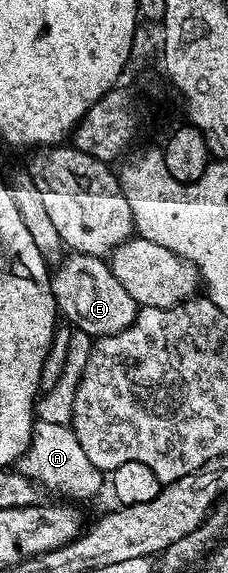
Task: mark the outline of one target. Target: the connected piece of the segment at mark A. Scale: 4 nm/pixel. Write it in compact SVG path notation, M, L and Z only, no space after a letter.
M37 422L32 428L30 445L18 461L18 470L39 484L45 492L57 491L60 495L80 495L83 491L96 491L106 483L105 472L91 464L82 445L78 445L78 437L66 423L50 425Z

